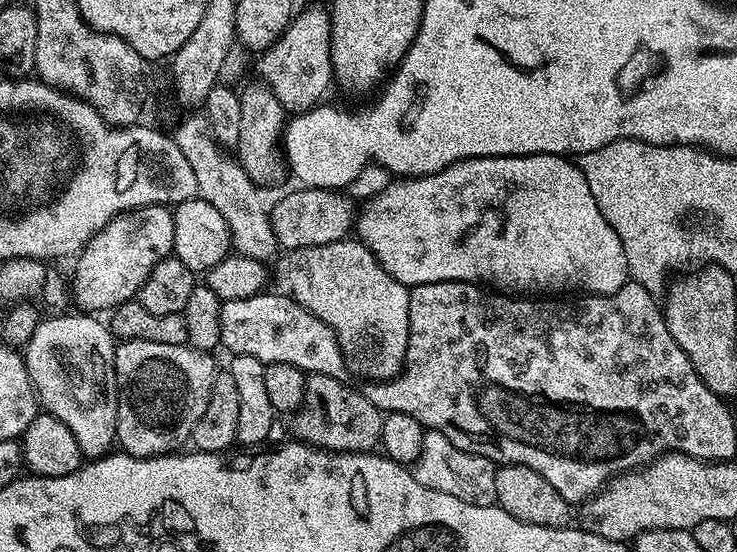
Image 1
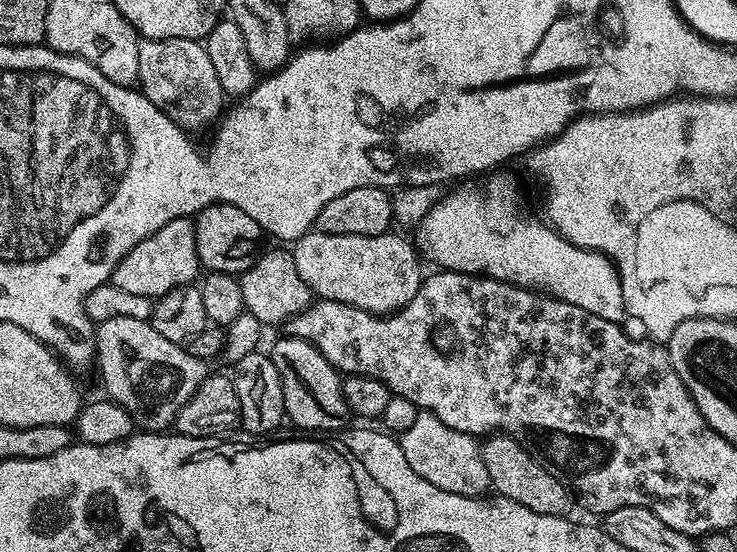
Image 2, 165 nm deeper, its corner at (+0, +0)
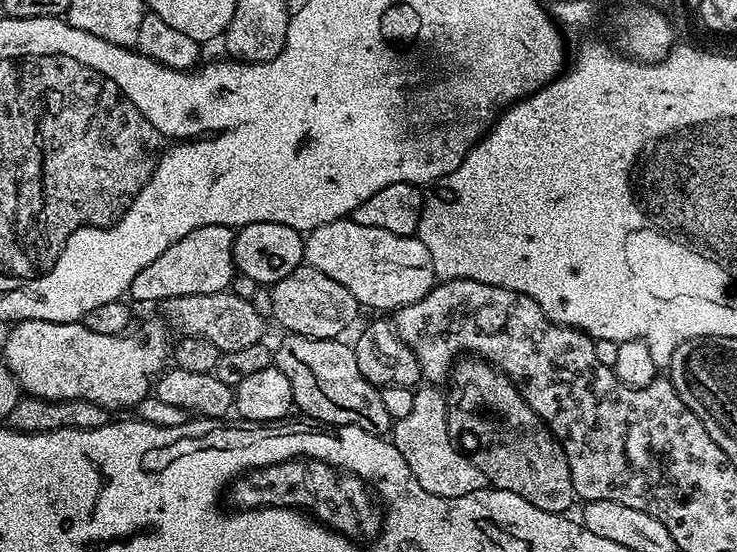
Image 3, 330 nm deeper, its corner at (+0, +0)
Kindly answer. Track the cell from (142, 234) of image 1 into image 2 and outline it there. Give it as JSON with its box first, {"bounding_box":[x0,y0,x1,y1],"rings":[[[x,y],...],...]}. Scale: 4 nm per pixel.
{"bounding_box":[110,216,201,298],"rings":[[[179,216],[166,222],[166,226],[162,226],[162,230],[142,238],[142,242],[138,242],[138,246],[134,246],[134,250],[130,250],[124,255],[112,272],[110,282],[114,286],[118,286],[118,290],[126,290],[130,294],[159,298],[178,286],[193,283],[201,272],[198,246],[196,245],[195,219]]]}

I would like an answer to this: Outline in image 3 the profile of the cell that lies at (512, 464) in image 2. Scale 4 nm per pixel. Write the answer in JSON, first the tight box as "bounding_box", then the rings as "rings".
{"bounding_box":[446,358,577,514],"rings":[[[461,358],[452,366],[446,392],[450,434],[460,438],[465,432],[476,439],[476,453],[471,453],[470,459],[486,474],[491,487],[510,490],[510,494],[526,498],[538,510],[561,514],[569,511],[567,508],[577,499],[577,494],[572,488],[566,454],[505,372],[486,360]]]}

